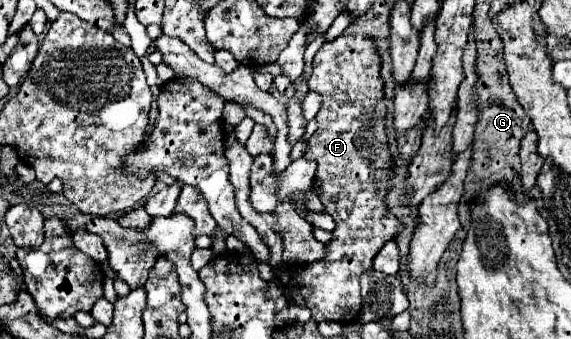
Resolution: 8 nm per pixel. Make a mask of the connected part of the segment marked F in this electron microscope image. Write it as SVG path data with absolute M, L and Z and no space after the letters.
M338 36L330 42L326 42L314 56L314 70L308 80L310 90L320 92L324 96L322 108L316 116L318 130L310 138L310 148L304 154L308 160L318 162L316 178L322 184L320 200L326 200L326 212L336 220L334 240L326 244L326 260L306 264L306 266L288 266L280 272L280 282L284 286L296 288L306 298L306 306L312 310L312 320L336 320L336 322L352 322L358 320L360 308L362 308L362 296L360 296L360 274L372 268L374 256L380 252L380 248L396 238L404 224L388 212L388 206L384 202L386 190L390 190L388 176L392 172L392 154L388 150L388 138L386 138L386 104L384 104L384 80L380 76L380 52L370 40L370 36Z

